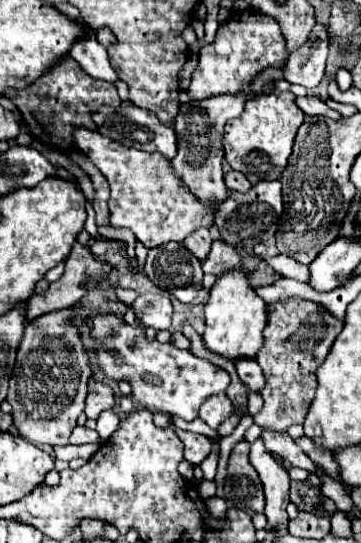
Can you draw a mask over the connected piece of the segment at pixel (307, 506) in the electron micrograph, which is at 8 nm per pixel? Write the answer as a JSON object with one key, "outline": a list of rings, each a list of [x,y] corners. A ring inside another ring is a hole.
{"outline":[[[291,480],[291,502],[305,512],[311,512],[315,516],[333,516],[337,512],[337,506],[331,498],[323,496],[319,486],[313,486],[311,482],[297,482]]]}

